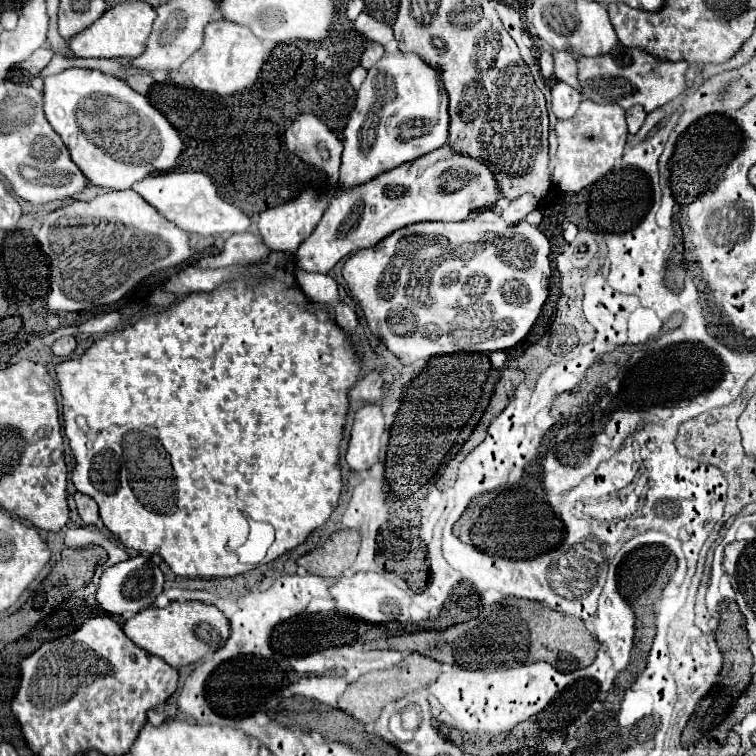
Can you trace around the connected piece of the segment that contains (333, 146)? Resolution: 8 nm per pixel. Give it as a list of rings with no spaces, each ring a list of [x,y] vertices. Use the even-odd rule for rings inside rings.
[[[309,113],[299,115],[287,129],[285,141],[291,153],[325,171],[328,183],[336,187],[343,143],[319,117]]]

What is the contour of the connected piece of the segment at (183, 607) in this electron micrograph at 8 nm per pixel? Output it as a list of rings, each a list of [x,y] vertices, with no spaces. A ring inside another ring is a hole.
[[[185,601],[185,603],[169,603],[163,609],[149,607],[131,617],[125,623],[123,631],[137,647],[145,649],[151,655],[163,657],[171,667],[179,669],[183,665],[197,663],[199,659],[203,659],[207,651],[219,649],[229,637],[229,621],[215,605]]]

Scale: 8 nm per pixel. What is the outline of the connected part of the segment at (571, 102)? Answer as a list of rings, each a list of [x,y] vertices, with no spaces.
[[[565,83],[553,85],[553,89],[551,89],[551,109],[553,109],[553,113],[559,121],[573,117],[579,103],[581,103],[581,95],[579,95],[577,89],[573,89]]]

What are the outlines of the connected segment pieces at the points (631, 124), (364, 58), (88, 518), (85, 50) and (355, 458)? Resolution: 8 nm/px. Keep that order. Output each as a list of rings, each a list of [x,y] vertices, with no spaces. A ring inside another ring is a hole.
[[[631,107],[629,111],[627,111],[627,127],[629,127],[629,133],[631,135],[635,135],[639,129],[641,129],[641,125],[643,125],[643,121],[645,121],[645,109],[643,107]]]
[[[367,43],[365,51],[361,55],[361,63],[359,65],[365,67],[365,69],[369,69],[371,65],[375,65],[383,57],[383,53],[385,53],[383,45],[379,45],[379,43]]]
[[[75,493],[73,497],[75,497],[75,503],[77,503],[77,513],[79,513],[81,521],[83,521],[85,525],[95,525],[95,523],[99,521],[97,503],[95,503],[91,497],[83,495],[83,493]]]
[[[123,1],[109,7],[91,27],[77,33],[67,41],[71,57],[77,59],[133,59],[143,53],[145,41],[151,33],[151,25],[157,13],[149,3],[143,1]]]
[[[377,403],[365,405],[355,413],[351,441],[345,455],[353,471],[367,471],[379,461],[383,431],[385,431],[383,413]]]

